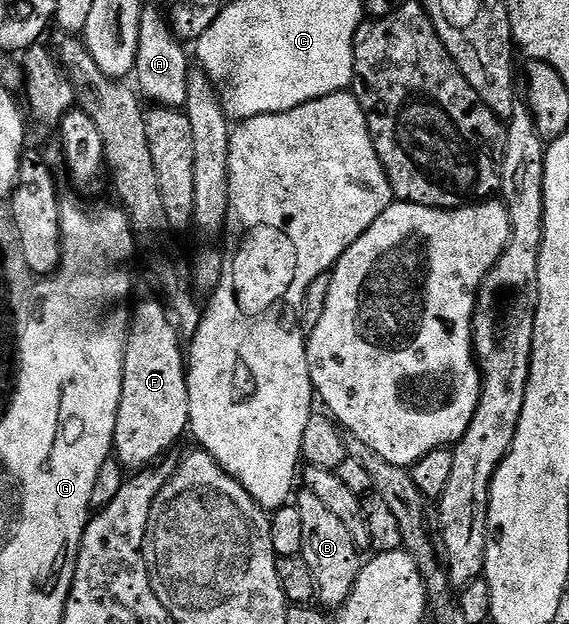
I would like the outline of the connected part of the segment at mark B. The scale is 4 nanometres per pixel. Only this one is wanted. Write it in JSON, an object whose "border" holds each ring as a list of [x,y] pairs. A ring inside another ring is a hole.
{"border":[[[303,488],[298,491],[297,505],[301,512],[301,557],[305,564],[309,564],[309,572],[313,572],[318,605],[323,608],[343,606],[361,569],[361,547],[353,540],[353,536],[349,536],[345,524],[341,524],[341,520],[337,520],[337,516],[333,516],[329,507],[319,497],[313,496],[311,490]]]}

